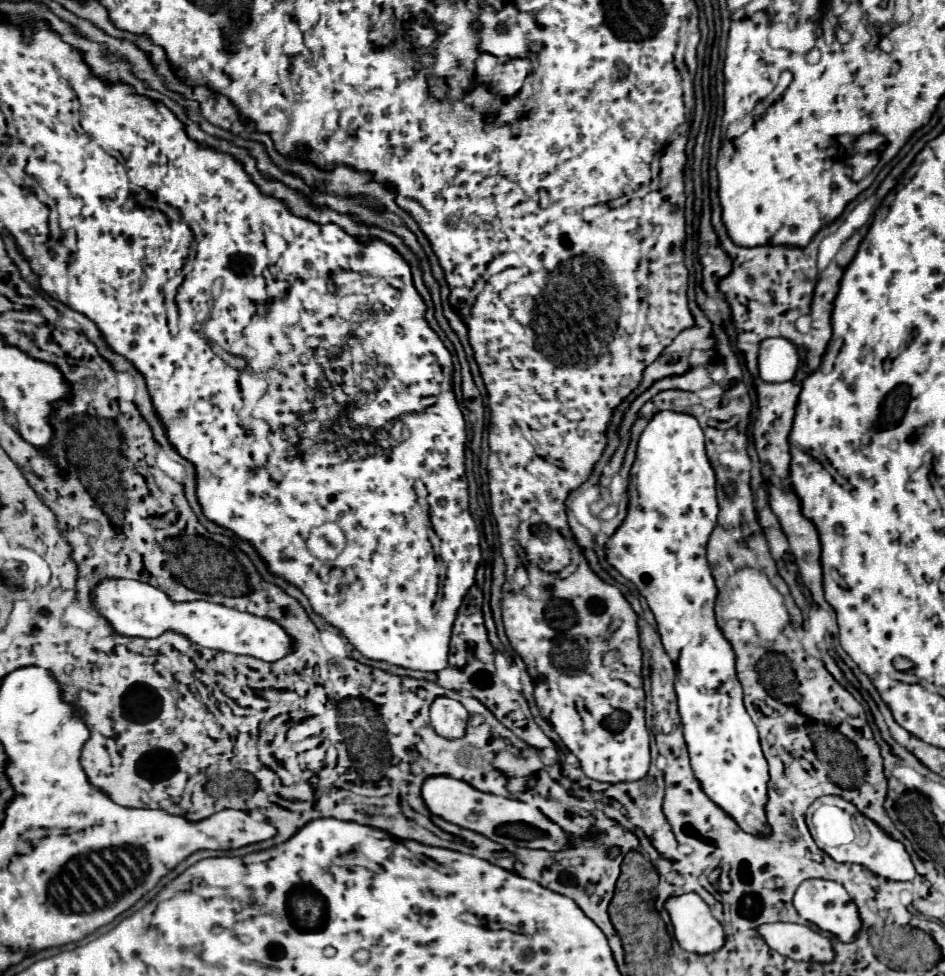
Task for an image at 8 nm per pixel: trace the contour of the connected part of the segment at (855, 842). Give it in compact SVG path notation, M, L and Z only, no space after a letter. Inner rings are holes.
M832 795L818 797L808 807L806 821L808 821L808 829L810 829L810 835L812 835L814 843L824 853L828 853L834 861L864 865L872 873L876 873L880 877L886 877L886 879L892 879L892 881L914 879L916 869L914 869L912 859L910 859L908 851L904 849L904 845L900 841L892 839L890 835L886 835L872 819L858 813L858 809L854 809L854 805L844 801L842 797L832 797ZM812 807L820 807L820 811L814 815ZM830 807L832 807L832 811L830 811Z

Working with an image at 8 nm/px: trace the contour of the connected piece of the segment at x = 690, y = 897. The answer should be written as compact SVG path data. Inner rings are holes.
M698 893L680 895L680 939L678 945L692 953L714 953L724 945L722 925L712 917Z

